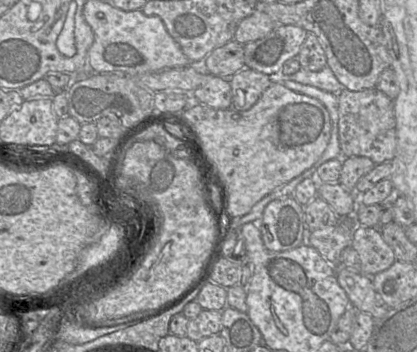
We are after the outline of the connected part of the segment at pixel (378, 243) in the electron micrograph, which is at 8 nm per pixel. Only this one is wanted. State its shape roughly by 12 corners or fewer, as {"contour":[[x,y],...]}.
{"contour":[[355,226],[351,246],[367,276],[396,261],[377,227]]}

